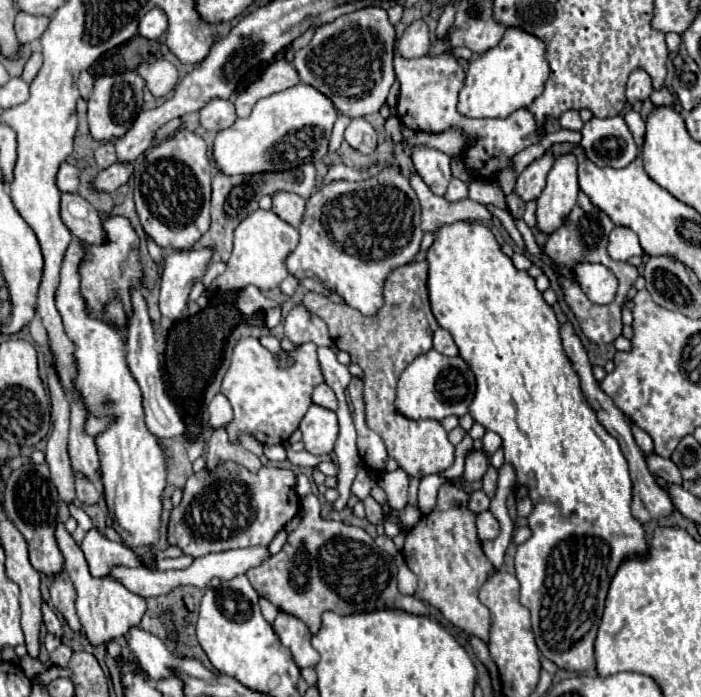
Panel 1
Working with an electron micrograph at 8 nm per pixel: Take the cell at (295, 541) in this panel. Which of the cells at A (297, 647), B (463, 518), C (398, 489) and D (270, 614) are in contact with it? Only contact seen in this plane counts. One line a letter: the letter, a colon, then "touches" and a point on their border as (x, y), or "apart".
A: touches (298, 619)
B: touches (421, 599)
C: apart
D: touches (270, 602)

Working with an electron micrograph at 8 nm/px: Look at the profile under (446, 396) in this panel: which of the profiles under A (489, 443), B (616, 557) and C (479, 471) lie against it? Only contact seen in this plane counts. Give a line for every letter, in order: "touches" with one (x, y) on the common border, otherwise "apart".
A: apart
B: touches (474, 379)
C: apart

